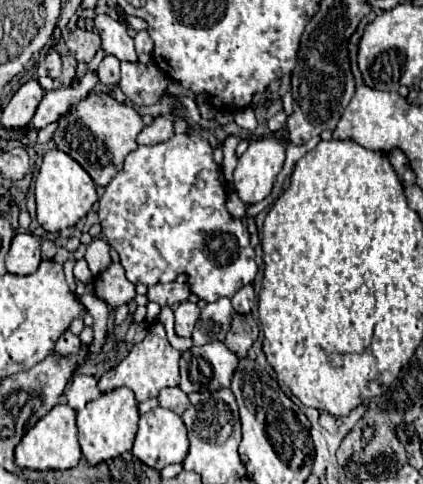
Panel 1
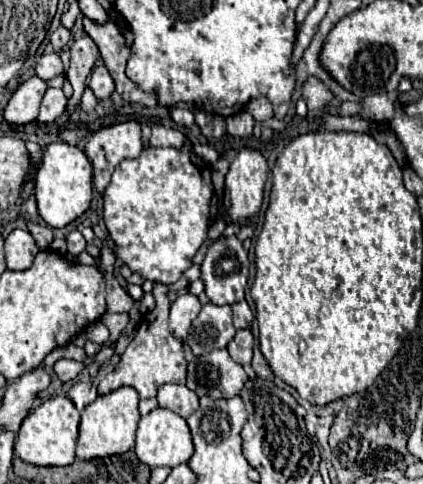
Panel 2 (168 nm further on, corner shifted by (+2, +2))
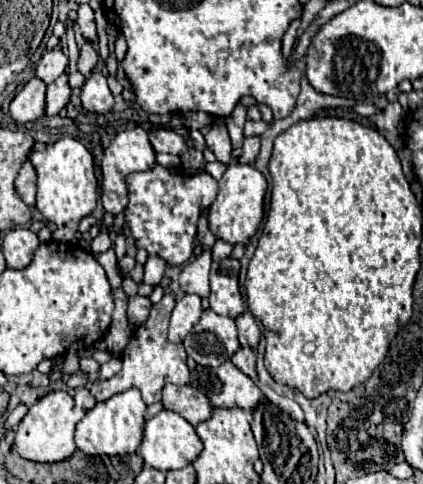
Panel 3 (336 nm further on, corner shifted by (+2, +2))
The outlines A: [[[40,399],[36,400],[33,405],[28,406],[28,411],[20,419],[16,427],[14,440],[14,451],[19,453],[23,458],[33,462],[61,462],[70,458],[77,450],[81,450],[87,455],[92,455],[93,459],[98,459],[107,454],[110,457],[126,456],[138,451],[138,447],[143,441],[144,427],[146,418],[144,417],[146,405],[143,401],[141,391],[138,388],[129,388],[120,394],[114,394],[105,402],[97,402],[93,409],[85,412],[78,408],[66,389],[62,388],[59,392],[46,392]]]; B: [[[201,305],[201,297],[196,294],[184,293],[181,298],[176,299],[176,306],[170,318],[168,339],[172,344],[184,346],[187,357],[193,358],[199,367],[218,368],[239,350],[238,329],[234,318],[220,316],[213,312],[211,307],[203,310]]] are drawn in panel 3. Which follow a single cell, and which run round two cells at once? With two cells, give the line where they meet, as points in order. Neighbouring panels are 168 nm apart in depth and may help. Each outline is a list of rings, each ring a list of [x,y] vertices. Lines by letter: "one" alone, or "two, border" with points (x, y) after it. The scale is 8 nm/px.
A: two, border (86, 412), (76, 424), (73, 435), (78, 449)
B: two, border (204, 310), (198, 322), (186, 334), (181, 343)

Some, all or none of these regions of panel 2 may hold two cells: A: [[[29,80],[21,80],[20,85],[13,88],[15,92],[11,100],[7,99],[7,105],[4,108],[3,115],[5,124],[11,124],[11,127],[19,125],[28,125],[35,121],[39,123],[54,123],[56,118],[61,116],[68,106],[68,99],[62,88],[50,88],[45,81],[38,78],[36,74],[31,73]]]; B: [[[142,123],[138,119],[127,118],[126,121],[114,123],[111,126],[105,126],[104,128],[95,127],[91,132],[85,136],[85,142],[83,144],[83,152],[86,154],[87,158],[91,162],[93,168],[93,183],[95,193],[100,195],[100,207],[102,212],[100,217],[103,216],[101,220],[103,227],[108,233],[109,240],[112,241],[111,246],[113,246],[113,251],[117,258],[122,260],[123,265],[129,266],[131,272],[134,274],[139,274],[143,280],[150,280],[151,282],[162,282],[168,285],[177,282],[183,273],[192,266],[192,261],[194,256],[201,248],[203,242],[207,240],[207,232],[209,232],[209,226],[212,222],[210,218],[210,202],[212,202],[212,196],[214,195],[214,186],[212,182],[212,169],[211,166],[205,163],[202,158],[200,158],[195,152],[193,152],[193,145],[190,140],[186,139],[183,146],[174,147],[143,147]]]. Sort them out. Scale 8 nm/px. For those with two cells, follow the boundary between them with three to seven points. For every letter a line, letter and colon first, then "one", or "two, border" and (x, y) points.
A: two, border (48, 87), (40, 99), (36, 120)
B: two, border (144, 149), (135, 157), (126, 157), (112, 171), (111, 177), (100, 195)

